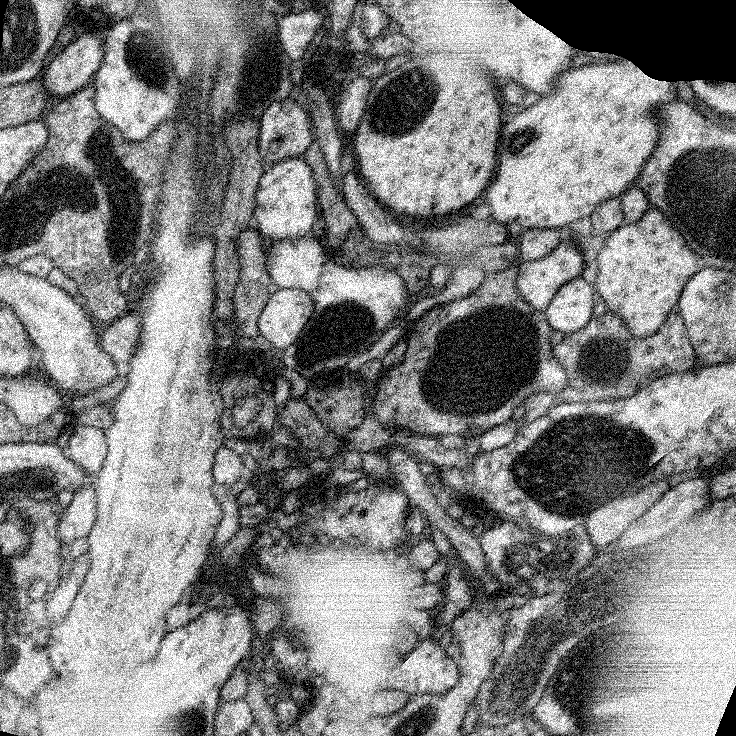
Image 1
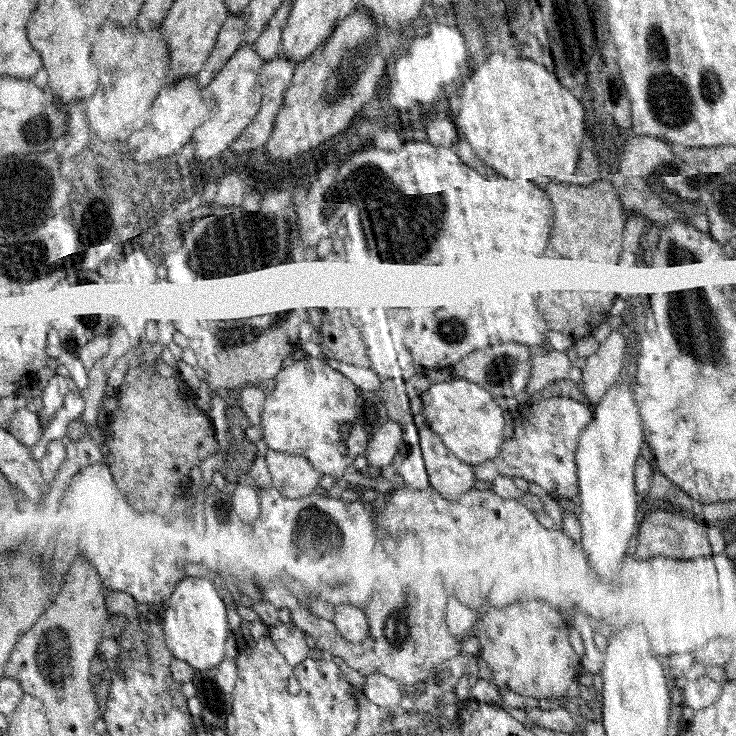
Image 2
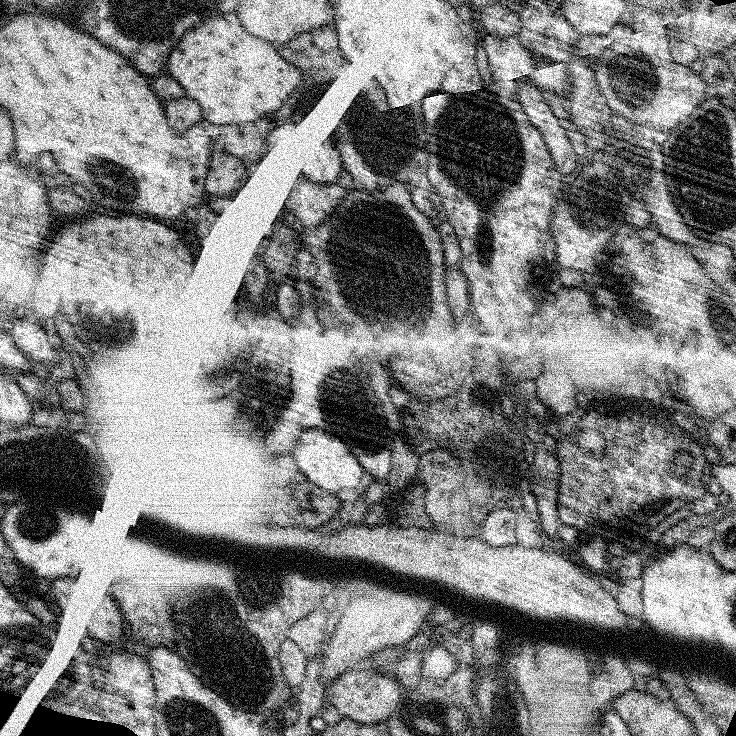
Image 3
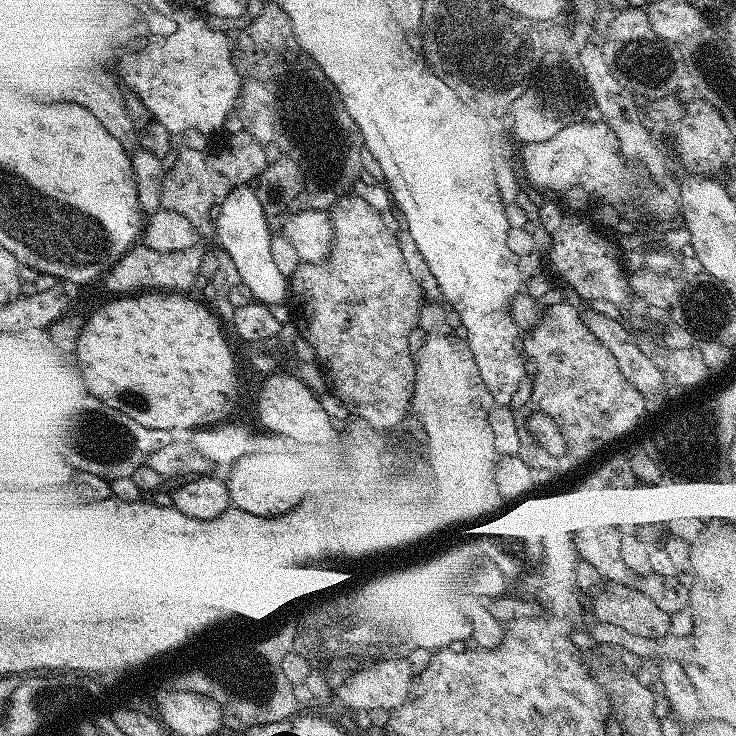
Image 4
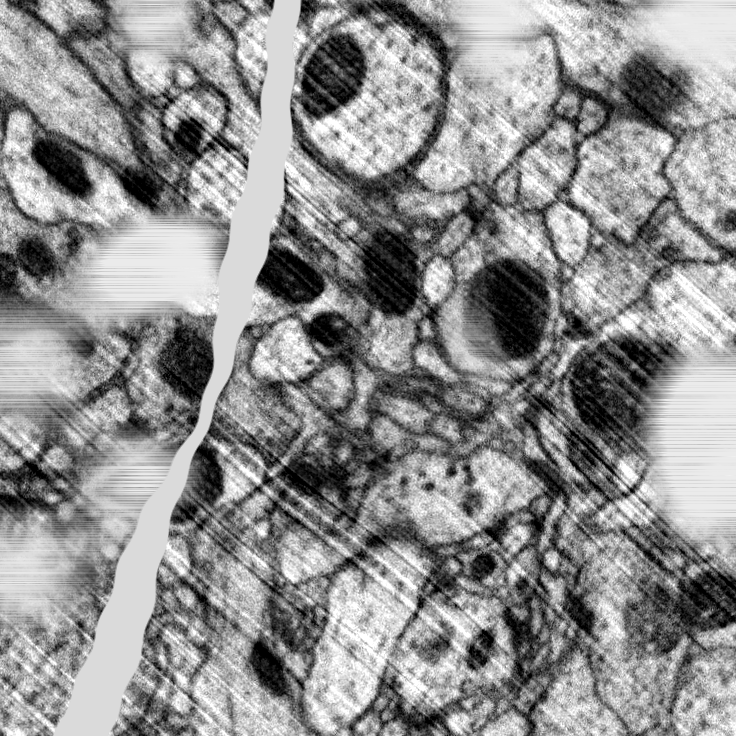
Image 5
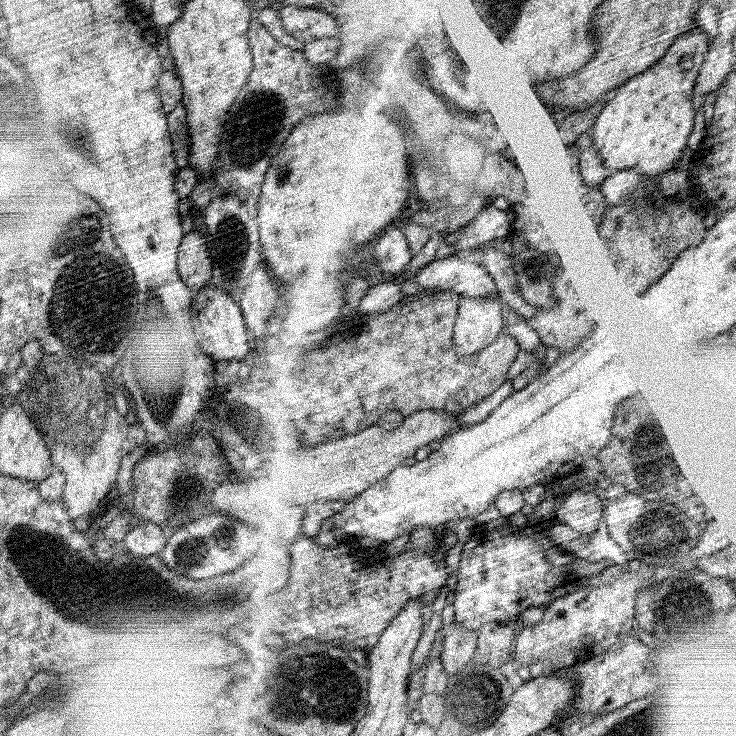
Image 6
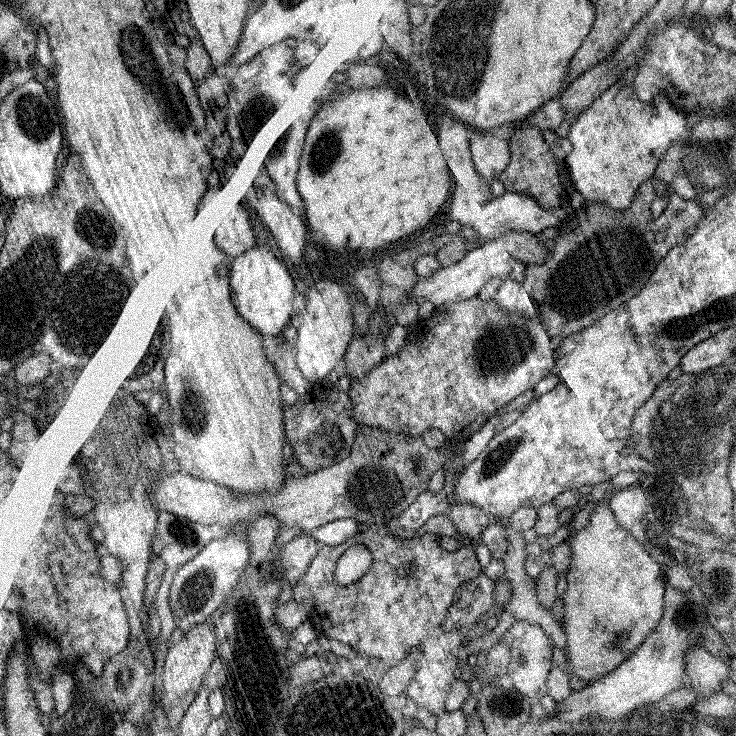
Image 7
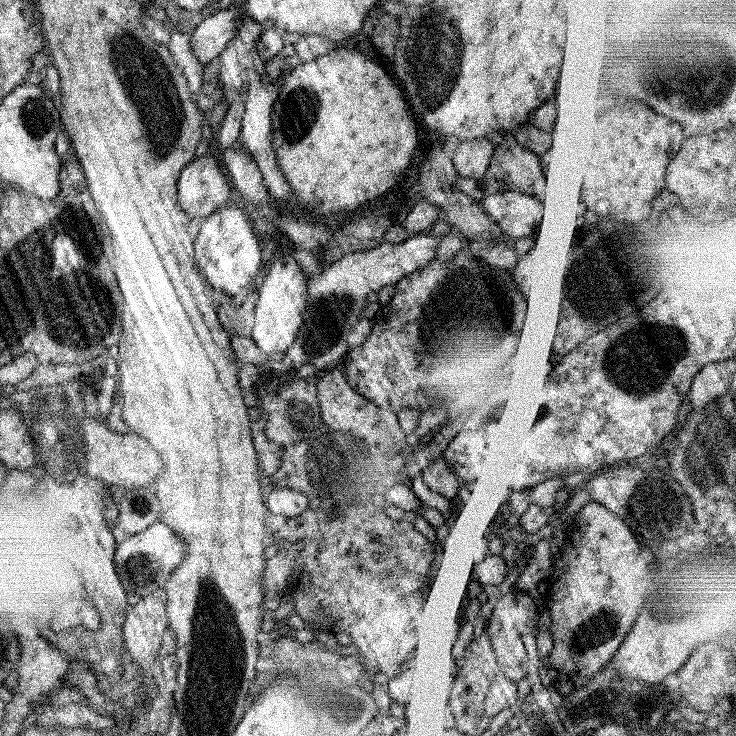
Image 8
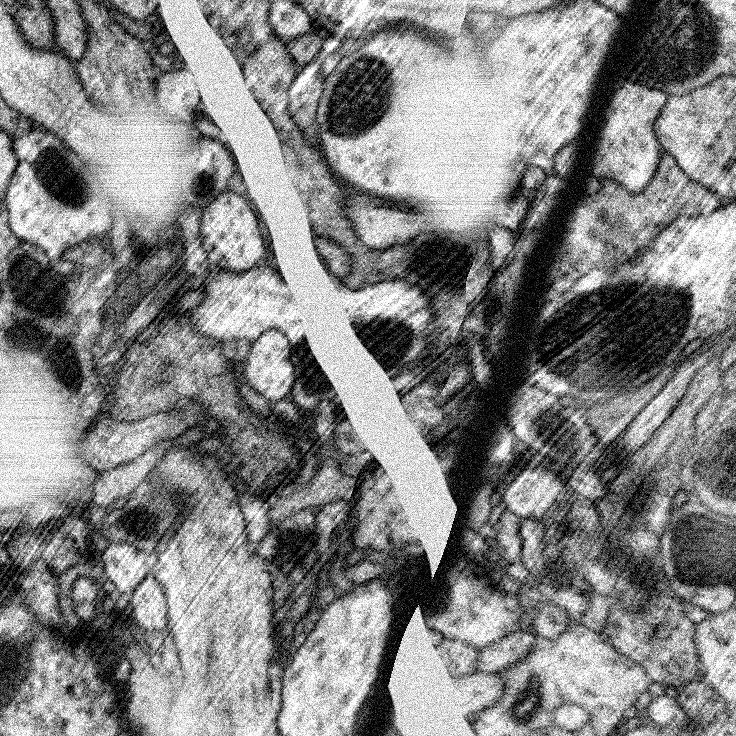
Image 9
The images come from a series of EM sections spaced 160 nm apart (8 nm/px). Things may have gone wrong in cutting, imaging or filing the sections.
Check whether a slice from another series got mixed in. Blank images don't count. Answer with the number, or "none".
2

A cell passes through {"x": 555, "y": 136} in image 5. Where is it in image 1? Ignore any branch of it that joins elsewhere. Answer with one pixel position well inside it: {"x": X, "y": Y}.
{"x": 538, "y": 281}

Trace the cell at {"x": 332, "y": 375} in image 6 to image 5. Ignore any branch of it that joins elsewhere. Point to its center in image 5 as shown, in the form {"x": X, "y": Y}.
{"x": 501, "y": 325}

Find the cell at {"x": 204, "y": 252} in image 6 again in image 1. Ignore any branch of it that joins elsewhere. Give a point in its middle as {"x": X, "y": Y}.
{"x": 284, "y": 128}

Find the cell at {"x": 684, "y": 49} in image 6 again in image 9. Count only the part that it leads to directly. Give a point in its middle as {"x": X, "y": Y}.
{"x": 609, "y": 136}

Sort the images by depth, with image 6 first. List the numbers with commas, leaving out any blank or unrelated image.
6, 4, 7, 8, 3, 1, 9, 5

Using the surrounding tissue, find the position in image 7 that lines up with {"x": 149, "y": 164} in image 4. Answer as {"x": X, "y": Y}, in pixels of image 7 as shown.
{"x": 539, "y": 121}

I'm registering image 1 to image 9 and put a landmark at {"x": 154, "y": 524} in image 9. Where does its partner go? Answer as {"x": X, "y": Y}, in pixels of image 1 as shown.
{"x": 127, "y": 426}

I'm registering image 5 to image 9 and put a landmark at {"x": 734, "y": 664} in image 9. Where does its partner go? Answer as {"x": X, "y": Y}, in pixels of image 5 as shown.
{"x": 699, "y": 711}

